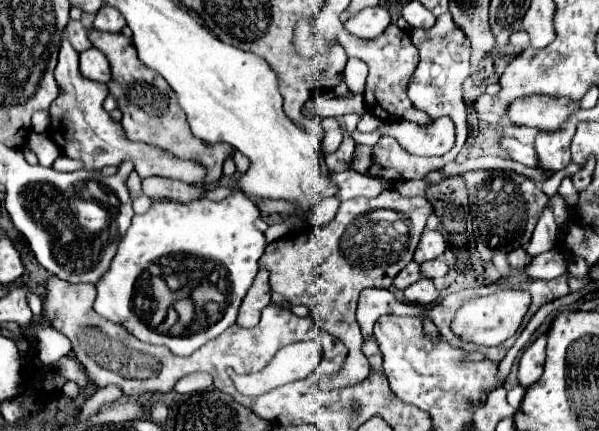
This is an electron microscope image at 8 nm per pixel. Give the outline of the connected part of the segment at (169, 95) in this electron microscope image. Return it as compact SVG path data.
M89 27L89 41L93 43L95 49L99 49L109 59L111 81L107 83L107 87L109 87L109 93L115 97L117 107L123 113L121 125L127 139L155 145L163 151L169 151L175 157L201 163L207 171L207 177L205 177L205 183L197 187L207 187L207 185L217 183L223 177L223 161L233 153L233 147L227 143L207 145L195 135L191 135L187 117L177 103L175 91L167 85L167 81L159 73L155 73L153 69L147 69L139 61L131 37L125 37L123 33L107 33L107 31Z

